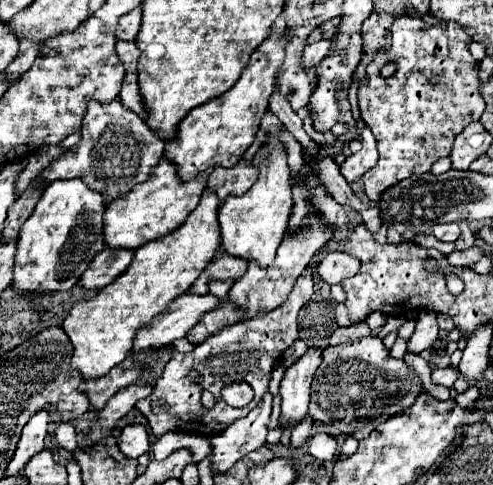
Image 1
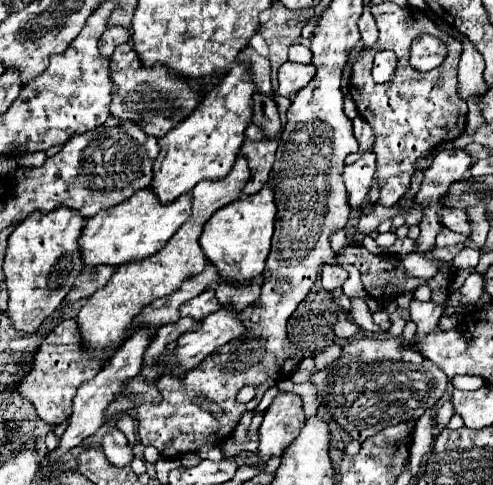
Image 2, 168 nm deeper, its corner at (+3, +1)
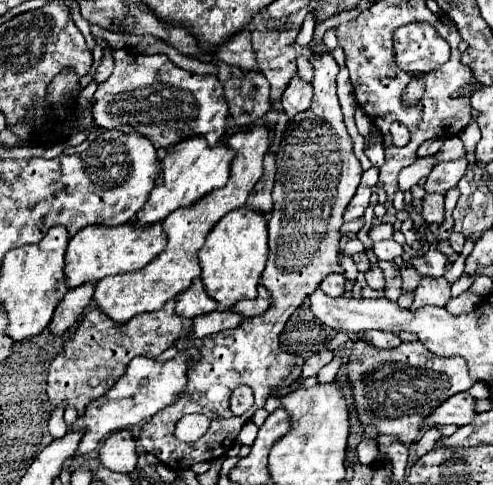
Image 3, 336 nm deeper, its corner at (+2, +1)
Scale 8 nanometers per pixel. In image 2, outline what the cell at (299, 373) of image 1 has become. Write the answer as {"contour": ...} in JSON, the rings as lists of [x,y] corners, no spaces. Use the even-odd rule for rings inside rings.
{"contour":[[[280,392],[270,408],[264,414],[264,420],[258,428],[258,458],[260,462],[268,462],[272,456],[282,456],[288,442],[296,438],[296,434],[304,426],[304,410],[300,396],[292,392]]]}

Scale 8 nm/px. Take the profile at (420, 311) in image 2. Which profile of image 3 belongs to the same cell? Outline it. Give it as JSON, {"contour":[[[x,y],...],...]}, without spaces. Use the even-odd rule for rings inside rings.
{"contour":[[[421,278],[421,284],[415,288],[411,310],[417,310],[427,304],[443,308],[449,302],[449,298],[451,298],[451,284],[445,278]]]}

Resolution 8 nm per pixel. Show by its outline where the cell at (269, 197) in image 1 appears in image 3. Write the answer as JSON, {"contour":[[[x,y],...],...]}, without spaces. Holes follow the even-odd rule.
{"contour":[[[249,206],[225,214],[207,234],[199,250],[201,278],[205,290],[221,306],[229,308],[243,298],[255,298],[257,286],[267,262],[267,216]]]}

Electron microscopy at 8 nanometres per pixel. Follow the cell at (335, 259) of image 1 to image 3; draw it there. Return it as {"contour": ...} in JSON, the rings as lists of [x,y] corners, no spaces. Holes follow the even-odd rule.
{"contour":[[[329,274],[329,276],[325,276],[325,280],[321,282],[319,288],[321,288],[327,296],[337,298],[337,296],[341,296],[341,294],[345,292],[345,276],[343,276],[343,274]]]}

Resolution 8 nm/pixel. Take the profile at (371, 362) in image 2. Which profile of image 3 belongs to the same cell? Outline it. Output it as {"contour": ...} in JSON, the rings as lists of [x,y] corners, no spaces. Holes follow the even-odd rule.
{"contour":[[[357,340],[353,342],[345,376],[361,426],[373,426],[379,436],[391,434],[407,448],[421,434],[425,416],[453,394],[465,392],[475,384],[467,374],[463,358],[439,358],[421,342],[403,342],[393,350],[381,350],[365,340]]]}

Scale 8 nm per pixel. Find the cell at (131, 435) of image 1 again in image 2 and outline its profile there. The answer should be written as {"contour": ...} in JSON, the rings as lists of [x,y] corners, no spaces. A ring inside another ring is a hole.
{"contour":[[[114,426],[104,434],[100,448],[104,450],[104,456],[108,458],[108,462],[112,466],[118,466],[118,468],[128,466],[132,462],[132,458],[134,458],[132,448],[128,446],[126,436],[118,428],[114,428]]]}

